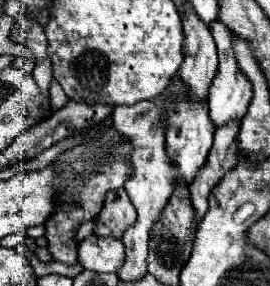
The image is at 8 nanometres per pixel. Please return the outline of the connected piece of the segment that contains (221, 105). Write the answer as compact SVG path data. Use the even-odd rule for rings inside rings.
M214 20L210 24L210 32L216 40L216 46L218 46L218 58L220 58L220 64L218 64L218 72L216 72L216 78L212 80L210 84L210 94L208 94L208 104L210 104L210 118L216 126L222 126L224 122L228 120L240 120L246 110L248 110L248 104L252 100L252 84L250 80L246 78L246 74L238 68L238 62L236 62L236 54L234 54L234 34L230 28L226 28L222 22Z

